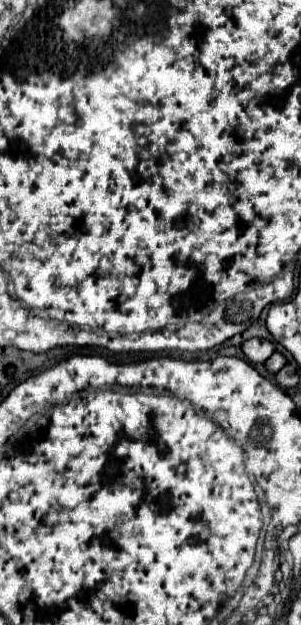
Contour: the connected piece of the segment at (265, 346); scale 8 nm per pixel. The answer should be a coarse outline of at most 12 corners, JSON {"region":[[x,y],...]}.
{"region":[[247,339],[241,345],[251,363],[265,363],[273,343],[267,339]]}

